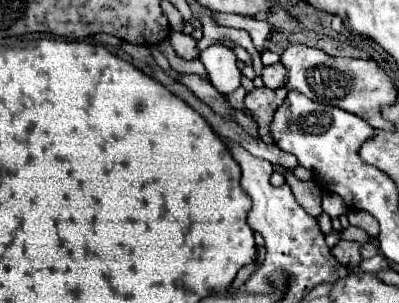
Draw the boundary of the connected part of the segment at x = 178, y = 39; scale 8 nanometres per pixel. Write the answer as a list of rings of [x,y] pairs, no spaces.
[[[172,31],[170,37],[168,37],[168,43],[170,43],[170,47],[176,51],[176,55],[182,57],[182,59],[196,59],[196,57],[198,57],[196,39],[192,39],[190,35]]]

